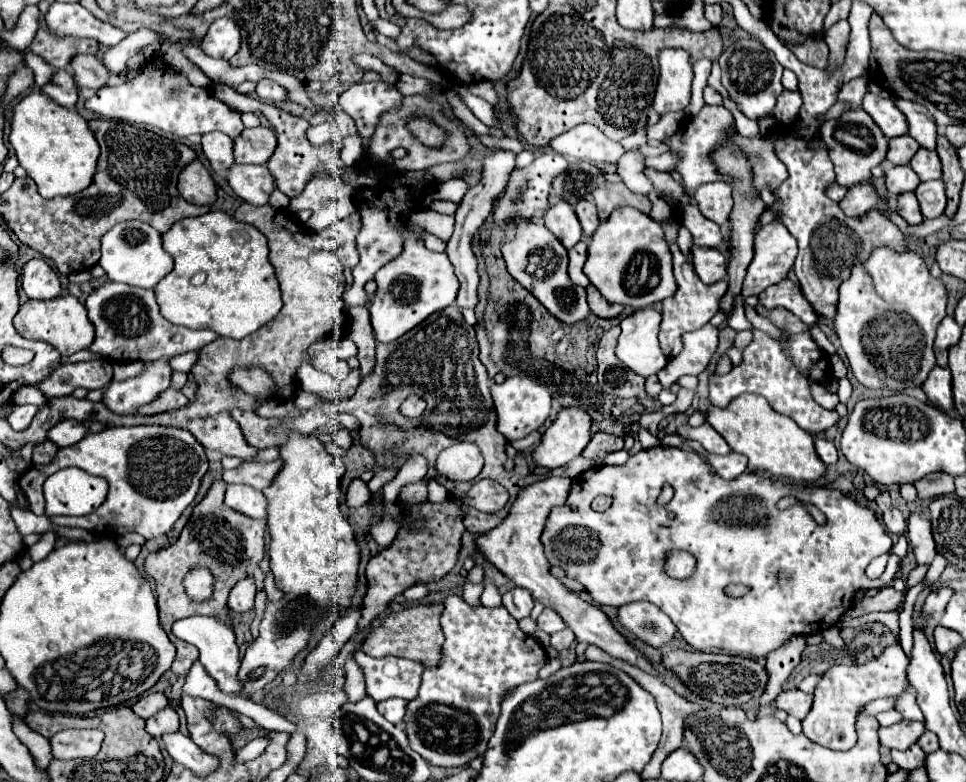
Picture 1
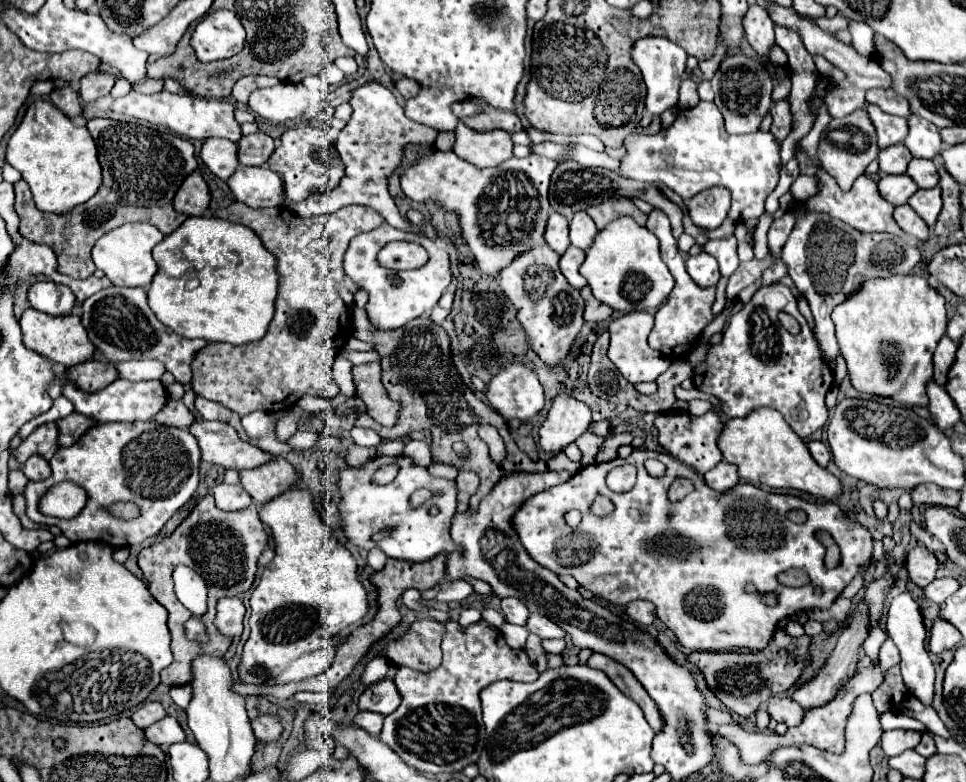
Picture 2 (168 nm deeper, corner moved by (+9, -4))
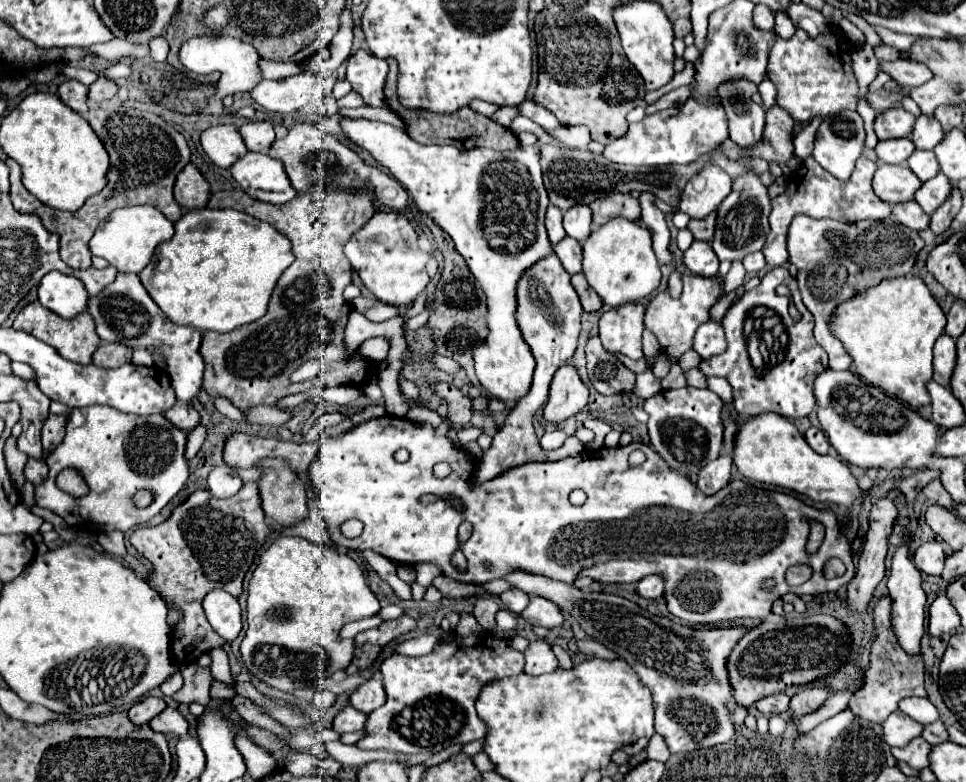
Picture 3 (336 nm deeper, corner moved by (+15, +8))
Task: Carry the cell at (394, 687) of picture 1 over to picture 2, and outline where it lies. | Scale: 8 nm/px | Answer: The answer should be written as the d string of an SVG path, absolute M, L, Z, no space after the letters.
M384 678L384 680L378 680L378 682L370 684L362 692L360 708L380 712L380 714L388 716L390 712L394 712L398 708L400 700L402 700L402 696L398 696L398 688L394 688L394 680Z

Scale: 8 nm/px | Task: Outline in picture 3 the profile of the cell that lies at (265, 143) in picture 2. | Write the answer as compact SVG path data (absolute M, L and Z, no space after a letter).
M248 122L240 126L240 134L252 152L266 154L274 142L274 128L270 122Z

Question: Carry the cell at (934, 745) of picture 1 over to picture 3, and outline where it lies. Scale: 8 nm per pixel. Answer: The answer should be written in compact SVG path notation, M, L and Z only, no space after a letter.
M934 722L934 724L928 724L928 726L924 726L924 732L922 732L922 738L926 740L926 742L930 742L932 746L936 746L936 744L940 744L940 742L946 742L948 740L948 728L946 728L946 724L944 722Z

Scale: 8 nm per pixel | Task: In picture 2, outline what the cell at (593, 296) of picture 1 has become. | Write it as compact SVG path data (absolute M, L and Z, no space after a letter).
M584 286L584 288L580 290L580 294L582 294L584 302L586 302L586 310L584 310L584 320L586 320L586 322L604 322L604 320L608 320L608 318L612 316L614 310L612 310L610 306L606 306L606 304L598 302L598 300L592 296L592 292L590 292L588 286Z

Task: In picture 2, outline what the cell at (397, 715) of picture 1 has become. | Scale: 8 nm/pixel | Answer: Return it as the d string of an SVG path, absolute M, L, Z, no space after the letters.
M360 710L358 714L356 714L356 718L352 720L356 726L360 726L360 728L364 728L364 730L368 730L370 734L380 734L382 732L382 714L380 712L366 712L366 710Z

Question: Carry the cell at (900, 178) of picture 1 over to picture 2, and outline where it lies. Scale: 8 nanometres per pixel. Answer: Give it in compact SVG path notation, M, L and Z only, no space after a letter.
M898 174L898 176L882 176L878 182L878 190L884 200L888 200L894 206L900 206L908 202L908 198L918 190L918 186L908 174Z

